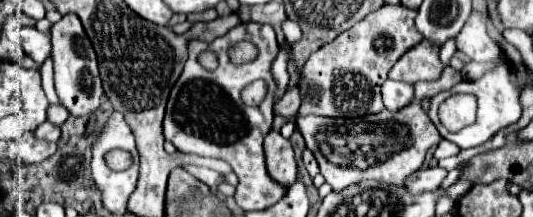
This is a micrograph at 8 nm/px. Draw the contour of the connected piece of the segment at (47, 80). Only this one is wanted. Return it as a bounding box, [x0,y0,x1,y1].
[40,56,60,104]

